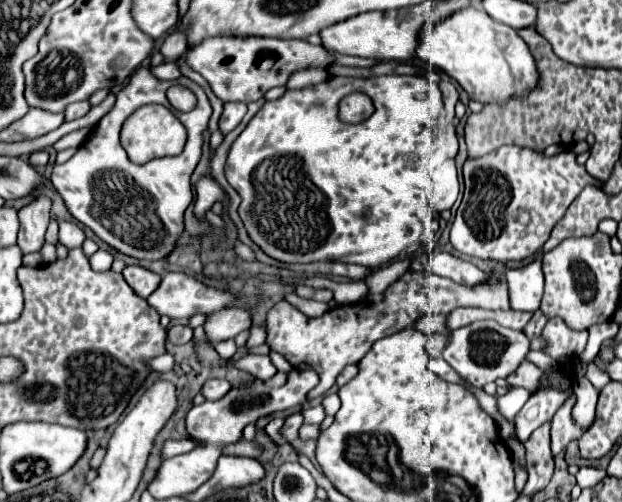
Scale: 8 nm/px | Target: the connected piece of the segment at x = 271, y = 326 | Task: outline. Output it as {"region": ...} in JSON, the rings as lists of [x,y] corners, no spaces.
{"region":[[[406,272],[398,282],[390,284],[384,292],[384,300],[378,304],[346,304],[336,306],[322,314],[320,318],[308,318],[298,312],[292,304],[278,302],[270,308],[266,318],[266,344],[270,350],[280,352],[294,368],[314,370],[320,378],[318,386],[308,394],[308,398],[322,396],[334,386],[336,376],[344,366],[360,362],[360,358],[372,348],[372,344],[384,336],[392,336],[426,312],[450,314],[458,306],[478,306],[486,310],[506,310],[508,308],[508,288],[506,280],[498,280],[498,288],[460,288],[452,280],[440,276],[426,276],[422,272]]]}

